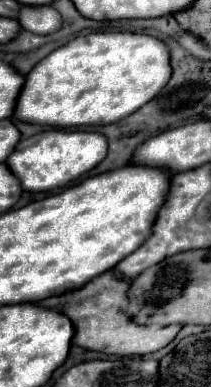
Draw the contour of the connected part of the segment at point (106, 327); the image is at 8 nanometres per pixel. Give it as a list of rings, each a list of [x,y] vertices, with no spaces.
[[[109,271],[109,273],[95,277],[83,287],[65,289],[59,295],[47,297],[35,305],[69,317],[73,323],[73,331],[75,331],[73,345],[79,345],[83,349],[101,351],[107,355],[147,355],[147,353],[163,349],[167,343],[173,341],[181,325],[145,327],[145,325],[133,323],[129,315],[123,311],[127,305],[127,297],[125,297],[127,289],[129,289],[129,281],[121,281],[115,277],[113,271]]]

